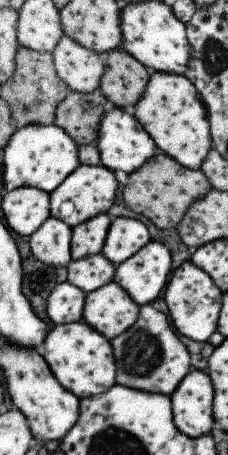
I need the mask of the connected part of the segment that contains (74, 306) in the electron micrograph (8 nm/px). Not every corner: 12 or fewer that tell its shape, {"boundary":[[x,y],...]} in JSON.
{"boundary":[[67,281],[46,302],[54,325],[81,321],[86,294]]}

